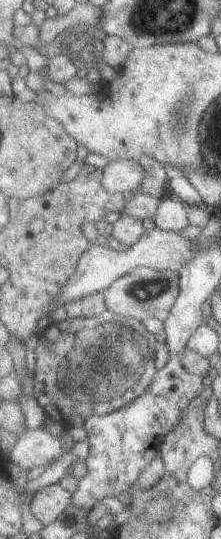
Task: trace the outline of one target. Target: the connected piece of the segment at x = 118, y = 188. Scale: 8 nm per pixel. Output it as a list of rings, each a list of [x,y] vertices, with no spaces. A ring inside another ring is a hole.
[[[137,160],[111,161],[104,169],[102,184],[113,193],[139,190],[146,180],[146,168]]]

